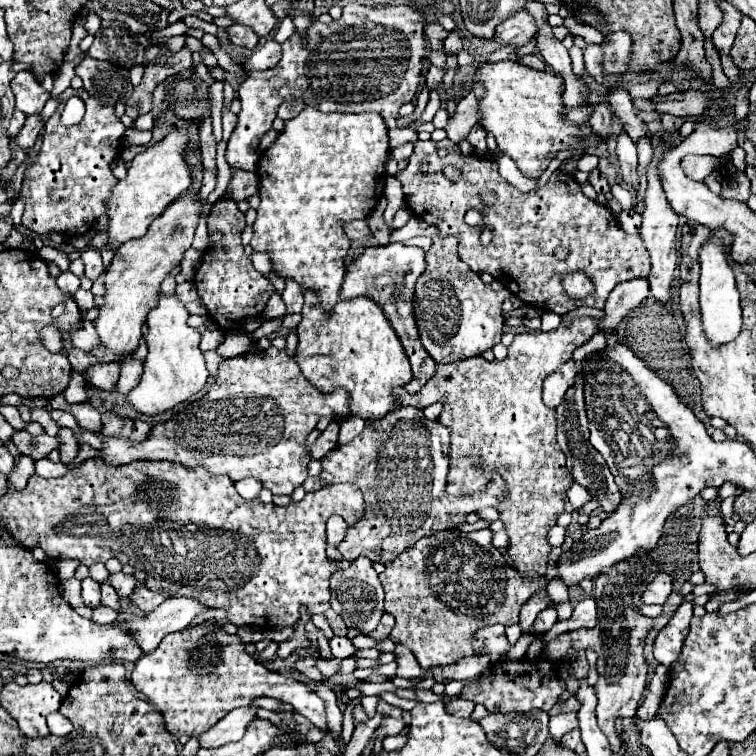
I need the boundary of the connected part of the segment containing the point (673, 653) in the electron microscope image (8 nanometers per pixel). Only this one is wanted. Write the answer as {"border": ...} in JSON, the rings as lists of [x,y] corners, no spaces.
{"border":[[[683,602],[675,614],[671,616],[669,624],[657,634],[655,638],[655,658],[663,666],[671,666],[683,648],[683,640],[687,638],[689,622],[693,616],[691,602]]]}

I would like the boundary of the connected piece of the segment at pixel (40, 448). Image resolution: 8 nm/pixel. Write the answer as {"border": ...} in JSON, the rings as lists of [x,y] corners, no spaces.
{"border":[[[19,430],[13,434],[13,444],[19,448],[21,454],[31,456],[33,460],[41,460],[45,458],[51,450],[59,448],[59,440],[55,436],[49,434],[39,434],[39,436],[31,436],[25,430]]]}

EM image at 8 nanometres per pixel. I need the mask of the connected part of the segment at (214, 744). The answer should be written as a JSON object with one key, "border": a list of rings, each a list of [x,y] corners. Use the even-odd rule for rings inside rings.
{"border":[[[255,704],[231,710],[221,722],[217,722],[211,730],[199,736],[201,748],[219,748],[223,744],[241,740],[247,726],[257,718],[257,710],[259,708]]]}

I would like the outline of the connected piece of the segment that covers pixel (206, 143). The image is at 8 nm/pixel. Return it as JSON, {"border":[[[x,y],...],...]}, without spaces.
{"border":[[[205,114],[199,122],[199,150],[203,156],[203,166],[205,170],[215,170],[215,138],[211,132],[211,118]]]}

